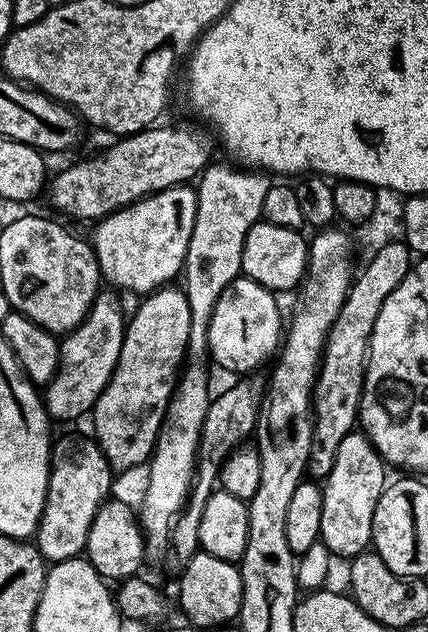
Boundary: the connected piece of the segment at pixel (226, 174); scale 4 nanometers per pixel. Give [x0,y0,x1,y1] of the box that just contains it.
[139,163,273,561]

